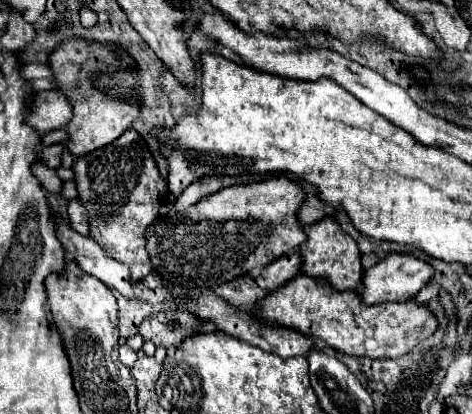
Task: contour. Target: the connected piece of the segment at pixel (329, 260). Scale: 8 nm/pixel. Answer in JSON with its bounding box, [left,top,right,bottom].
[301,217,363,291]

